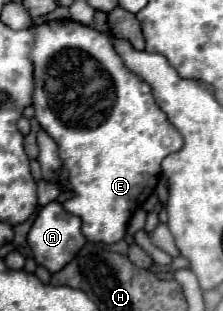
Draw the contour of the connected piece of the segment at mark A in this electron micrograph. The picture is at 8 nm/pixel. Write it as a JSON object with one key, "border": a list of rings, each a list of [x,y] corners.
{"border":[[[50,202],[50,204],[42,206],[42,210],[38,212],[38,216],[28,232],[28,244],[34,252],[36,264],[42,264],[50,272],[62,270],[86,242],[86,238],[82,238],[80,226],[82,226],[82,220],[74,214],[68,214],[60,202]]]}

